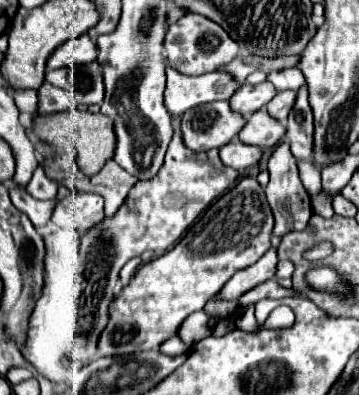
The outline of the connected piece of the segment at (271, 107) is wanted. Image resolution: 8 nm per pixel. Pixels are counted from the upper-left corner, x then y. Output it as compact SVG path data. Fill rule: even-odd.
M281 91L265 105L265 109L273 119L287 121L287 115L293 107L293 99L295 99L295 91Z

